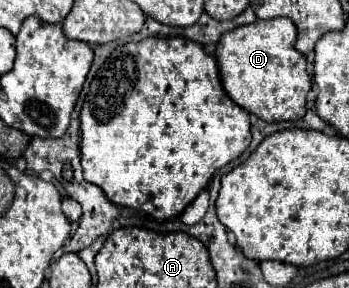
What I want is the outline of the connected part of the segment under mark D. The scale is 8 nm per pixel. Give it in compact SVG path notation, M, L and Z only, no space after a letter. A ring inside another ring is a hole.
M257 19L255 23L227 31L227 35L217 43L215 57L223 87L237 105L267 123L297 121L307 113L305 101L311 91L311 75L307 73L305 55L295 49L295 41L297 27L291 19Z

